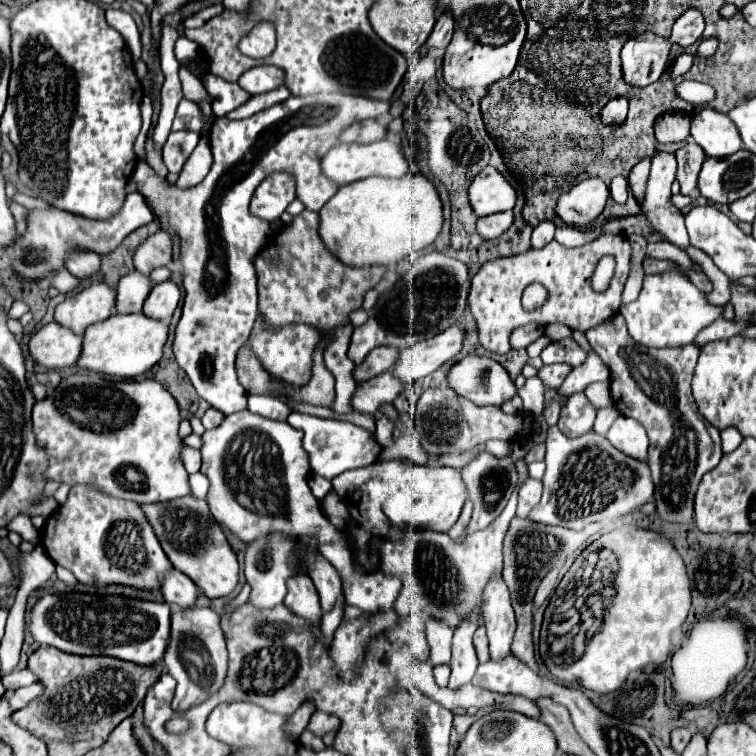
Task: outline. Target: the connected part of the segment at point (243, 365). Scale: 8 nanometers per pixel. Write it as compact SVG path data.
M303 210L293 218L293 224L287 224L255 258L253 266L257 272L257 292L259 292L259 314L271 328L279 330L289 324L309 324L321 334L321 344L313 352L313 376L301 386L293 388L285 382L273 380L273 376L263 368L261 360L251 348L239 348L235 370L237 380L247 394L283 394L291 402L305 402L313 406L331 406L335 400L335 378L323 364L323 352L331 340L333 330L349 324L349 314L359 310L367 290L385 274L383 266L365 266L349 268L341 264L333 254L323 248L323 242L317 234L319 214Z

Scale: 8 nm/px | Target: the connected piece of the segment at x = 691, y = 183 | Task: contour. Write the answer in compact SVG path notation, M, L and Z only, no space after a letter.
M689 140L675 152L675 158L677 158L677 180L681 182L681 194L691 194L691 190L697 186L697 176L705 160L705 154L701 152L701 148L697 148L697 144Z

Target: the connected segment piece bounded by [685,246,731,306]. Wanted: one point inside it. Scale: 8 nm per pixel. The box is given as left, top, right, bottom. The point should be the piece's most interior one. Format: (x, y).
(720, 295)

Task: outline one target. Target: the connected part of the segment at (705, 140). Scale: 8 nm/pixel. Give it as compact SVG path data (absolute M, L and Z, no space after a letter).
M703 108L691 120L691 136L711 158L725 158L743 148L737 128L727 114L721 114L713 108Z

